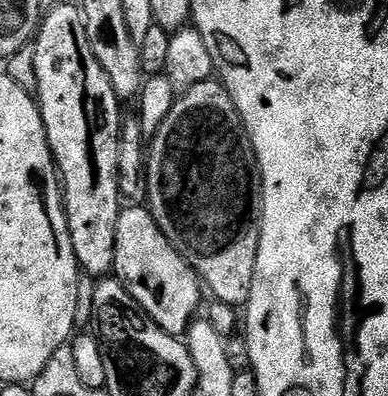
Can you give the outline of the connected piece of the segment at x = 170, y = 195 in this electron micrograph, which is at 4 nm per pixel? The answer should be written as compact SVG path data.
M215 78L202 81L179 92L176 104L166 113L166 121L150 143L148 161L147 206L162 233L200 276L205 288L212 290L213 300L240 309L250 297L256 258L260 248L261 204L254 182L252 142L244 131L238 109L223 83Z

